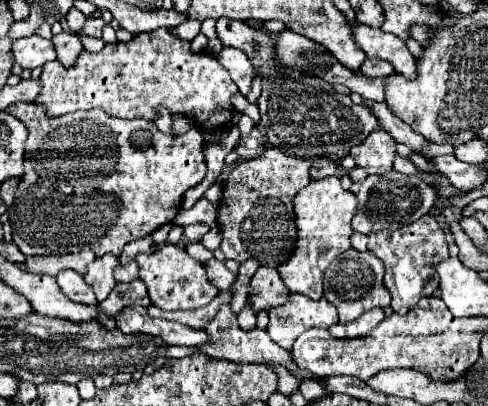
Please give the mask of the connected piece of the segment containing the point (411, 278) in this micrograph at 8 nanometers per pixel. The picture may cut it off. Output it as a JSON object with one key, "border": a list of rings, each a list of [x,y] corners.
{"border":[[[431,214],[421,216],[419,220],[395,232],[379,230],[369,234],[369,252],[385,264],[385,288],[393,298],[391,308],[397,314],[407,314],[407,310],[415,308],[415,304],[423,296],[431,296],[439,288],[439,274],[435,266],[443,258],[449,258],[445,232],[439,228],[437,220]]]}

